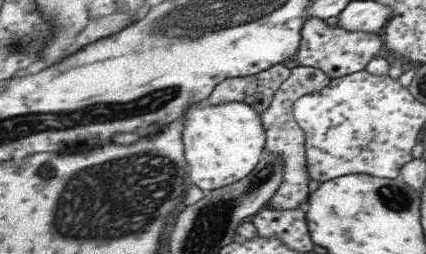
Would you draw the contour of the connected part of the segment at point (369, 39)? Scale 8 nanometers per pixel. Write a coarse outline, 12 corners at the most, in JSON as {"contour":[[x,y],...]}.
{"contour":[[311,17],[298,66],[332,79],[361,72],[381,49],[375,32]]}

